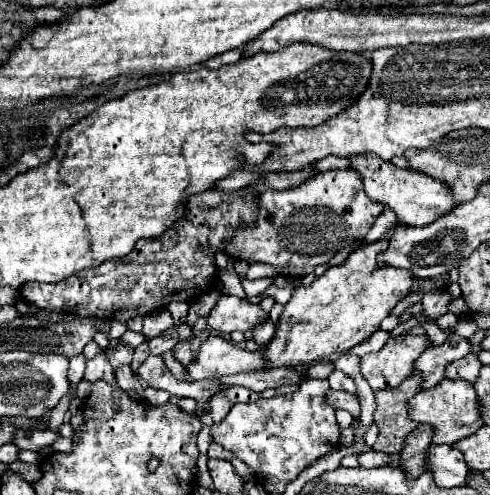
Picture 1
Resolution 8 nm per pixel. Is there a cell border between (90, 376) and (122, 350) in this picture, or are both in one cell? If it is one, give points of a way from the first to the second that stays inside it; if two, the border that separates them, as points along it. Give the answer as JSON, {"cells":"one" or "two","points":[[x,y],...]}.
{"cells":"two","points":[[104,351],[104,355],[107,357],[108,363],[111,363],[114,369]]}

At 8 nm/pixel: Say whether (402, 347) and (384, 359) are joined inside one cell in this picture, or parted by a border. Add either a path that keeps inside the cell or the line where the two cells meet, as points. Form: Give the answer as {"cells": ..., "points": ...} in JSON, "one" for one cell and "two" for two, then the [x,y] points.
{"cells":"one","points":[[386,350]]}

